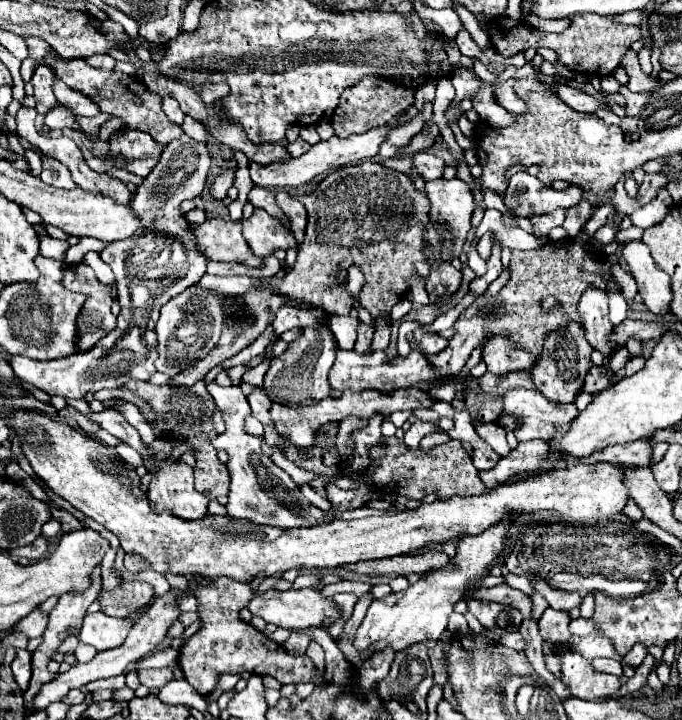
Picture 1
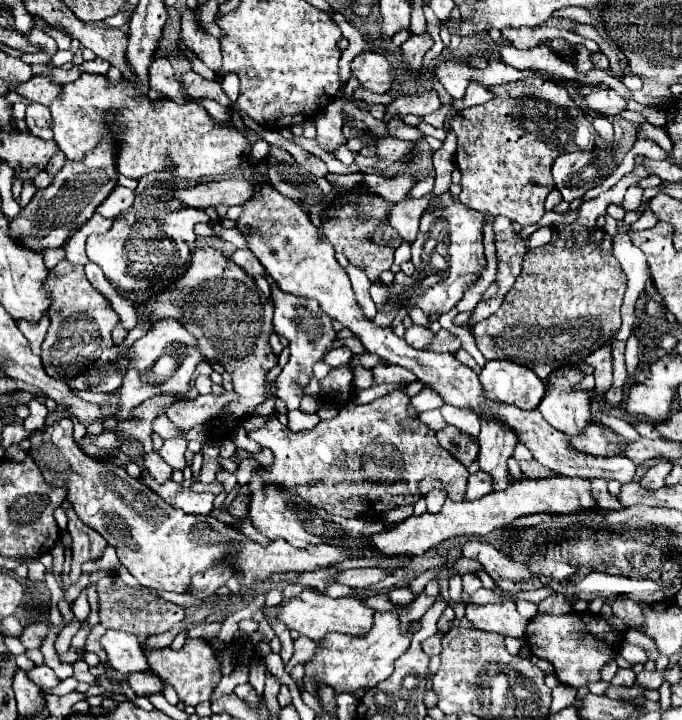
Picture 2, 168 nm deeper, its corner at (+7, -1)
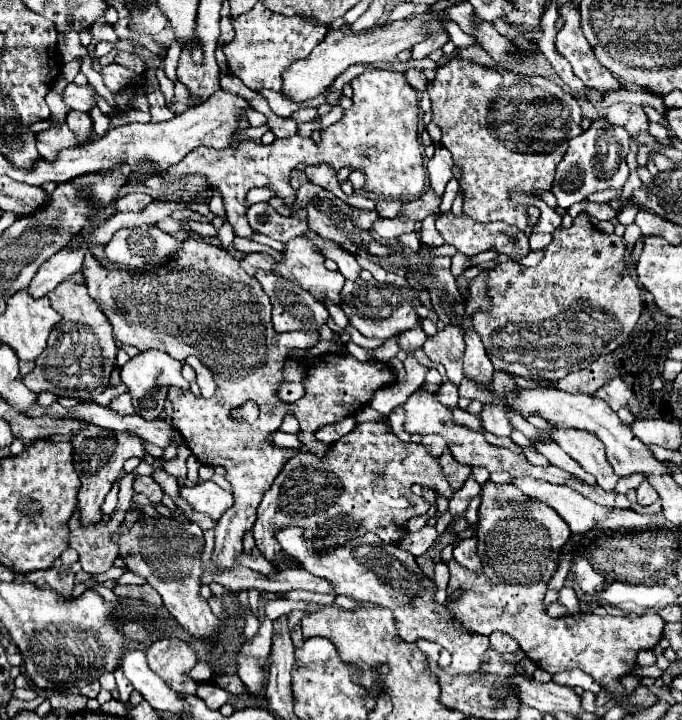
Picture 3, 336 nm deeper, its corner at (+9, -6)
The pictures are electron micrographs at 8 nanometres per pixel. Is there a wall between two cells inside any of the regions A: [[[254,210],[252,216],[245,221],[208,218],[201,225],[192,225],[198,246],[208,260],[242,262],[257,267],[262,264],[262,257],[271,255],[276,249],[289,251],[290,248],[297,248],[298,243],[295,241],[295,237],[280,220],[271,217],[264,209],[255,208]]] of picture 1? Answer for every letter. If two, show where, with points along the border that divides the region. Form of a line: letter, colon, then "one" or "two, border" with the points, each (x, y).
A: two, border (242, 221), (241, 236), (250, 249), (261, 258)

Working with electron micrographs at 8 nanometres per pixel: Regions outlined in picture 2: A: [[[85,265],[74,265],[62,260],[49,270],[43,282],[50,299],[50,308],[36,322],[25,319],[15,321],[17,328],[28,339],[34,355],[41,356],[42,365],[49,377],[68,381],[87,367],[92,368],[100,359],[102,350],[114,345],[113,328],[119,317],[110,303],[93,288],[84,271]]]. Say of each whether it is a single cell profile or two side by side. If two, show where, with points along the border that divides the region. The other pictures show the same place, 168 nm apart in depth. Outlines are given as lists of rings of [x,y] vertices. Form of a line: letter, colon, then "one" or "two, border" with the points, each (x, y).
A: two, border (47, 313), (50, 320), (40, 345), (41, 355)

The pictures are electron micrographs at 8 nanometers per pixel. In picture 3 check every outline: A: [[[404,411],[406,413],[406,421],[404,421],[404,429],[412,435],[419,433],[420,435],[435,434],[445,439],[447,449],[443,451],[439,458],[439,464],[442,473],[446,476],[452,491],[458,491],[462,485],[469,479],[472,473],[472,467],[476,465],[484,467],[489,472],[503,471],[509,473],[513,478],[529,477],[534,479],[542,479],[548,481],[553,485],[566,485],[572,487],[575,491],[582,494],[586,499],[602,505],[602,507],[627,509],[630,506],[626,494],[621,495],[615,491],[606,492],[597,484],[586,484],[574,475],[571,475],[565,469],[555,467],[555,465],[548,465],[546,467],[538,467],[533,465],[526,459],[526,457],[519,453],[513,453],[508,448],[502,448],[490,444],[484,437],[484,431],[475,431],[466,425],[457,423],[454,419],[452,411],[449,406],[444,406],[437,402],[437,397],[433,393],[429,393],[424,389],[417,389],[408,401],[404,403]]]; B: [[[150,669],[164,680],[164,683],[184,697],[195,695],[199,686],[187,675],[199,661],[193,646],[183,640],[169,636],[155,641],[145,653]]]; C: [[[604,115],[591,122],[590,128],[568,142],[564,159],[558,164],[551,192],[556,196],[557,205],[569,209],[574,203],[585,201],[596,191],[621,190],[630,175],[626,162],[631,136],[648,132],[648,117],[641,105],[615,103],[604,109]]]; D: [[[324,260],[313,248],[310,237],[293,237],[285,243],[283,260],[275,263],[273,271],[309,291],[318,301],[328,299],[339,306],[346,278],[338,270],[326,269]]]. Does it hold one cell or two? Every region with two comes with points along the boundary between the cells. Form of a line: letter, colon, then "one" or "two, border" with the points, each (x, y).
A: two, border (448, 447), (449, 452), (454, 458), (460, 463), (468, 464), (471, 467)
B: one
C: two, border (604, 115), (614, 124), (621, 126), (630, 136)
D: one

